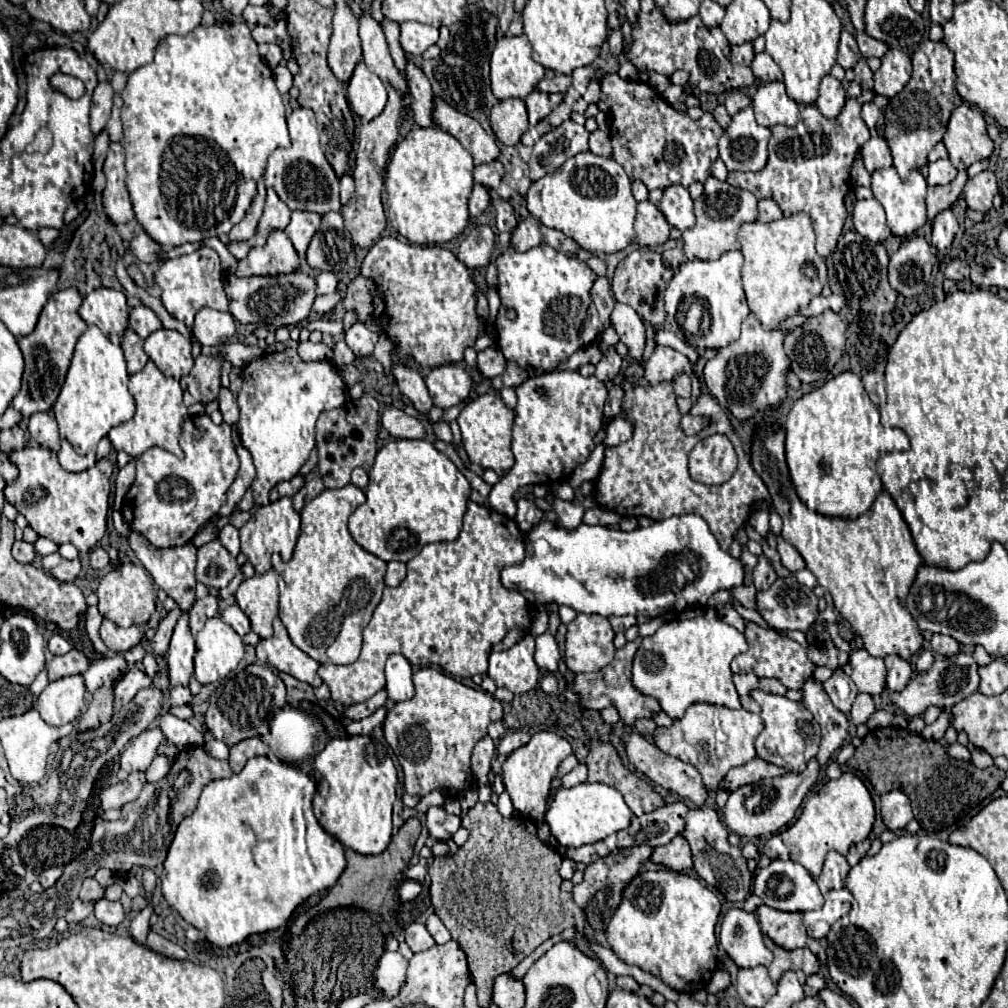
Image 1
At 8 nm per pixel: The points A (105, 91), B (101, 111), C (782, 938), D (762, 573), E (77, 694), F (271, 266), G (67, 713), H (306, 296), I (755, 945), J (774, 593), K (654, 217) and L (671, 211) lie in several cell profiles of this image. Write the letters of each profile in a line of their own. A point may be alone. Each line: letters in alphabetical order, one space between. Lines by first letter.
A B
C
D
E G
F
H
I
J
K
L

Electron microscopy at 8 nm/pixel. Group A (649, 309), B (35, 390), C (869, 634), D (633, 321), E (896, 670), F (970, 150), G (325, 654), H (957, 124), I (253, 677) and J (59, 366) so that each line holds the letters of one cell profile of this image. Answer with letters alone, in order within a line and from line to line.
A
B J
C
D
E
F H
G
I

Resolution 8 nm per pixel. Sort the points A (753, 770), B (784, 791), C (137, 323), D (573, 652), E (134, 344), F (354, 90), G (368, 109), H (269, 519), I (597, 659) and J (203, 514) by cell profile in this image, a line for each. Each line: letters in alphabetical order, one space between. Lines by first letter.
A
B
C
D I
E
F G
H
J

